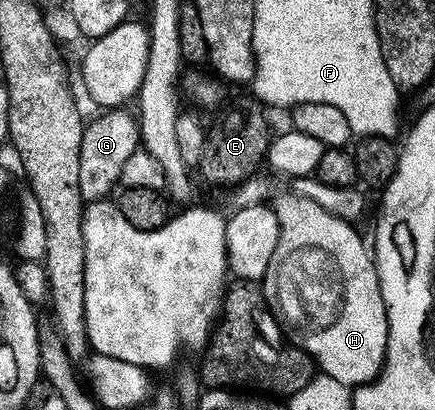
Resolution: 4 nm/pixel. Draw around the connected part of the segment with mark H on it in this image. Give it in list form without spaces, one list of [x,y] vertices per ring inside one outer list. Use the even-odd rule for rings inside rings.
[[[288,194],[276,200],[272,209],[278,219],[278,241],[286,244],[286,248],[298,248],[298,244],[318,244],[318,248],[330,248],[330,252],[338,256],[342,272],[346,272],[346,316],[342,316],[342,320],[338,320],[338,324],[334,324],[326,336],[310,340],[307,357],[313,363],[315,360],[325,375],[336,378],[336,382],[341,384],[363,386],[374,383],[386,362],[386,350],[390,347],[390,323],[380,286],[370,288],[370,276],[360,276],[360,280],[354,278],[354,239],[360,235],[359,229],[299,195]],[[354,282],[360,282],[358,290],[354,290]]]

